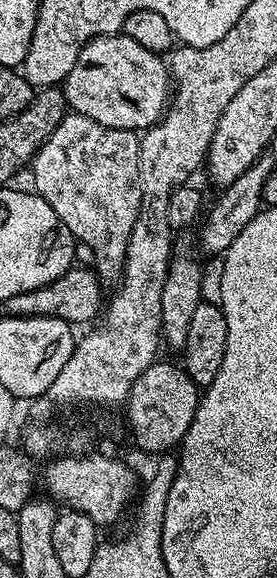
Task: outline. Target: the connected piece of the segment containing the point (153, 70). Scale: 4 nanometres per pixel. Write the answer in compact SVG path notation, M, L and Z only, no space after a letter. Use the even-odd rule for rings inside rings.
M120 33L98 35L96 39L88 41L81 49L81 53L77 53L77 62L73 65L73 69L69 69L61 86L68 108L74 114L84 115L113 129L142 133L162 119L173 90L173 80L168 64L160 56L142 45L137 45L133 37Z

